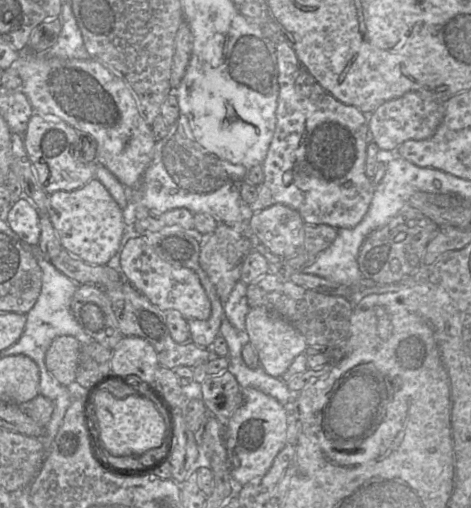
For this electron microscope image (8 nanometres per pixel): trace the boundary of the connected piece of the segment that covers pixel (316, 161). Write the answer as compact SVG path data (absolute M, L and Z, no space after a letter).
M285 40L277 41L275 49L278 60L279 76L279 96L276 109L276 126L267 155L261 164L264 173L264 180L259 186L257 198L251 204L249 204L249 206L253 212L258 212L274 204L283 204L296 210L302 217L305 224L326 224L336 229L353 228L358 223L360 223L368 211L375 190L372 180L368 178L365 172L367 146L370 143L368 115L364 114L354 106L346 105L340 102L330 93L328 93L299 61L295 51Z

